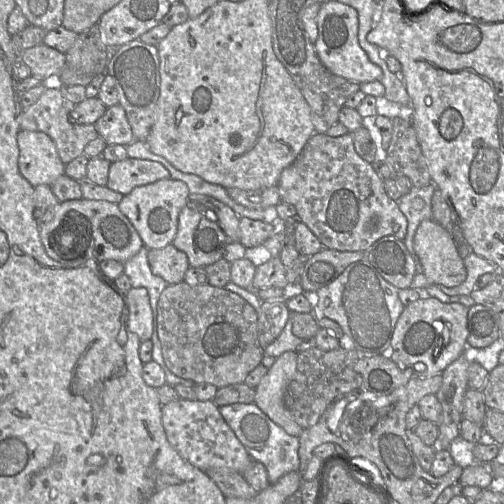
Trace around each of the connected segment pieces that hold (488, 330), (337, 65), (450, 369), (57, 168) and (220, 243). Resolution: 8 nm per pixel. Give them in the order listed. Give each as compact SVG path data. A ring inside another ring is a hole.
M474 304L467 314L467 344L476 348L484 348L500 337L497 314L490 308Z
M326 1L320 5L317 15L318 35L314 42L322 64L334 75L357 83L379 81L382 69L371 62L358 41L359 20L357 11L344 3Z
M462 354L442 372L442 384L435 394L441 404L441 418L438 423L439 436L432 447L436 451L448 450L451 442L460 436L460 422L463 419L463 398L468 387L470 363Z
M23 130L17 134L18 167L21 175L34 187L50 186L65 174L65 165L53 140L44 132Z
M199 202L182 208L172 245L187 255L191 267L206 267L222 259L228 242L215 217Z

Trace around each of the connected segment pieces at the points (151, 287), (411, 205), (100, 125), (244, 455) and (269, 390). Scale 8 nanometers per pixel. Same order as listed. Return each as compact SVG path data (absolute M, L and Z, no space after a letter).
M143 246L135 256L126 261L124 263L124 274L128 276L133 287L147 289L151 308L155 315L159 296L169 283L152 273L147 258L149 250Z
M433 183L424 187L413 186L397 200L399 209L407 218L408 228L403 241L410 251L413 251L413 239L419 224L423 220L433 219L432 197L435 189Z
M119 104L108 107L94 126L107 145L127 146L135 140L125 110Z
M177 399L162 406L162 424L166 437L178 454L205 472L219 469L243 474L254 462L213 401Z
M287 351L273 361L255 388L254 404L289 435L299 437L304 429L294 421L284 402L296 371L296 360L297 351Z

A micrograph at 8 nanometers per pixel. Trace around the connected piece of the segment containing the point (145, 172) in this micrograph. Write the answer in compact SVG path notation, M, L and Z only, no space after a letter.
M128 157L123 161L111 163L106 186L127 195L135 187L168 178L171 178L170 173L161 163Z

